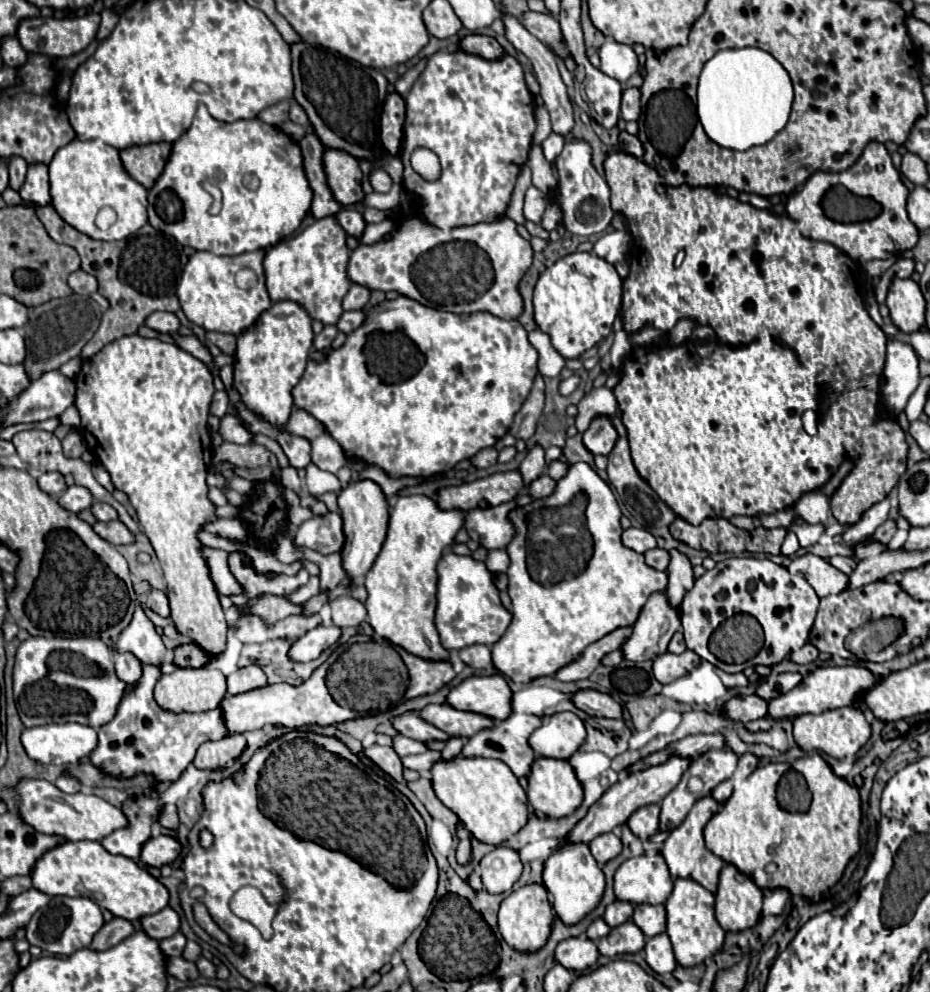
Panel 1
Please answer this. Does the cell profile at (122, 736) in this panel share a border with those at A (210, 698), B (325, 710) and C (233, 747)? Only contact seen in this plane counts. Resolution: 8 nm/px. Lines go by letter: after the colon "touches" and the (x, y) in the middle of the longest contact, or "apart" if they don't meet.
A: touches (174, 711)
B: touches (223, 720)
C: touches (205, 742)

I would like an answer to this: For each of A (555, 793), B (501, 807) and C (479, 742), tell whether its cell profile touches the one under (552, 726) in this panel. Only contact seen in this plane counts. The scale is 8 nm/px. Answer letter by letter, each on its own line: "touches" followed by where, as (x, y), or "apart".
A: touches (552, 756)
B: apart
C: touches (531, 734)

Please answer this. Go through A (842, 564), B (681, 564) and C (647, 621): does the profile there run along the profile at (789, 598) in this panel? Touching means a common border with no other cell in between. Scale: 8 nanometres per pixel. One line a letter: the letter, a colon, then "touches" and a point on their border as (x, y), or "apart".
A: apart
B: touches (686, 593)
C: touches (679, 617)

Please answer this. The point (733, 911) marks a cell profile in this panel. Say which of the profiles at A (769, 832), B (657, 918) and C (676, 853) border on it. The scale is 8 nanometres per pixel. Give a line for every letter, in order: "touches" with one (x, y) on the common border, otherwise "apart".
A: touches (745, 874)
B: apart
C: touches (718, 878)

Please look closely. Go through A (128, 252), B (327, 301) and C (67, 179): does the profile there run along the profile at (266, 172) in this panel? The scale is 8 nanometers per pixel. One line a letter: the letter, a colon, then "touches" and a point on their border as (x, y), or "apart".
A: touches (165, 234)
B: touches (279, 242)
C: touches (147, 205)

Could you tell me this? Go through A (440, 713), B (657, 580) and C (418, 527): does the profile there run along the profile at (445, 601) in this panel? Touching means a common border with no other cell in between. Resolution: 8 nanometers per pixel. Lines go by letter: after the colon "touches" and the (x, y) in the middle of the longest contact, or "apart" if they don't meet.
A: apart
B: touches (505, 630)
C: touches (435, 601)

